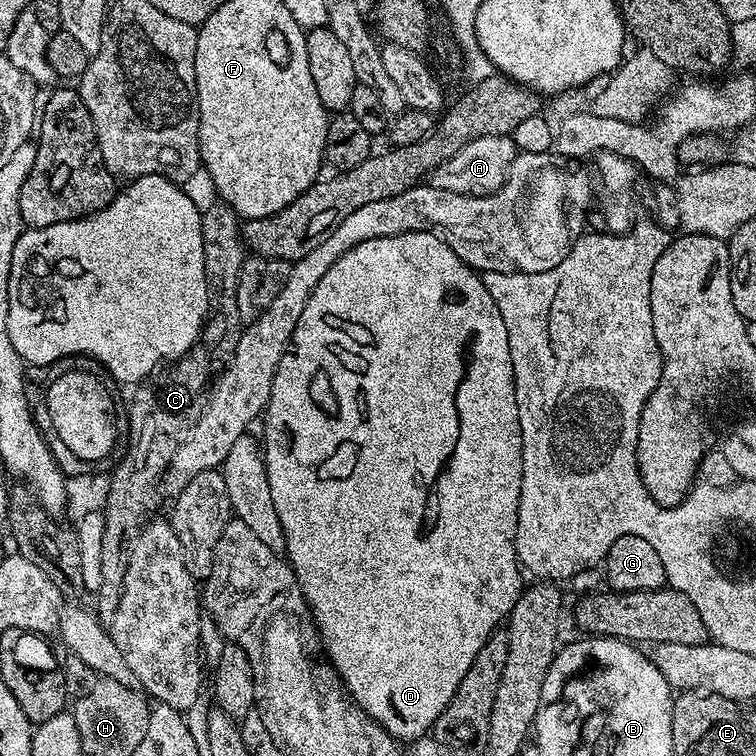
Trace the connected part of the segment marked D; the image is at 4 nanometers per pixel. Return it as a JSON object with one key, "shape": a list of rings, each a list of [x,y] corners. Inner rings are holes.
{"shape":[[[407,232],[406,234],[394,234],[390,238],[370,238],[370,242],[362,242],[358,246],[354,246],[354,250],[342,254],[342,258],[338,258],[338,262],[334,262],[334,266],[330,266],[330,270],[326,270],[322,282],[318,282],[318,286],[314,286],[314,290],[302,310],[302,318],[298,318],[296,329],[292,335],[292,343],[289,344],[282,362],[278,362],[268,407],[262,413],[263,420],[262,451],[266,478],[270,478],[270,494],[274,498],[274,510],[278,514],[278,522],[282,522],[282,530],[286,538],[286,559],[291,564],[304,600],[308,603],[308,610],[313,624],[316,625],[318,639],[326,653],[327,663],[331,664],[340,675],[340,681],[344,683],[356,705],[370,719],[381,724],[392,735],[393,740],[411,742],[419,740],[421,736],[429,735],[435,729],[436,720],[442,714],[442,710],[446,710],[450,698],[454,698],[462,678],[466,678],[466,670],[470,670],[470,662],[474,662],[474,658],[478,658],[478,650],[482,650],[482,646],[486,646],[492,633],[501,627],[502,621],[518,602],[526,584],[526,580],[523,580],[525,577],[522,575],[521,565],[516,558],[515,520],[518,518],[518,502],[522,494],[522,430],[518,418],[514,366],[510,362],[510,342],[506,322],[502,322],[502,314],[498,310],[494,298],[490,298],[490,290],[486,290],[481,273],[477,272],[475,268],[471,268],[466,262],[462,262],[462,258],[458,258],[458,254],[454,254],[452,247],[439,240],[433,232]]]}

